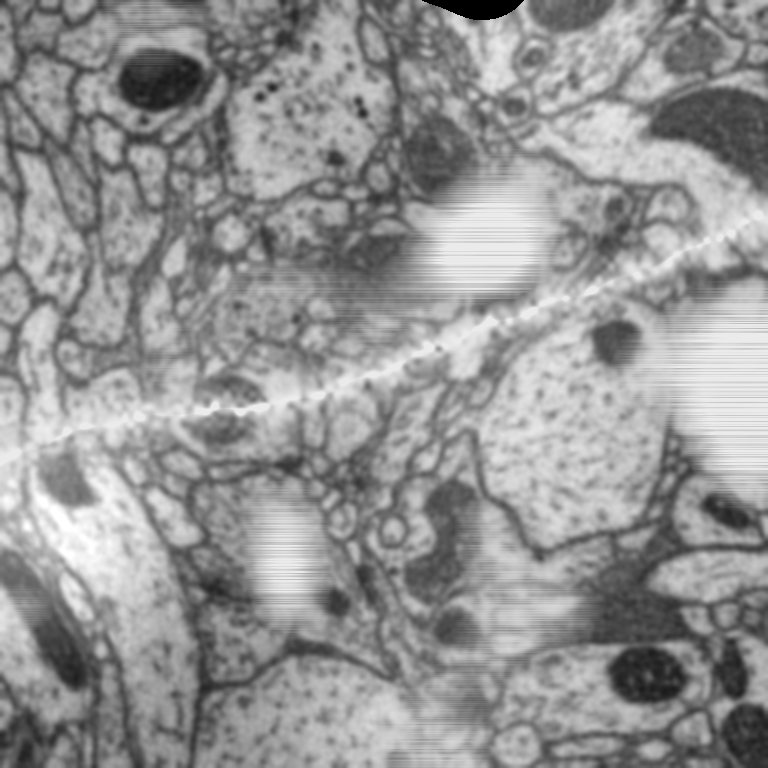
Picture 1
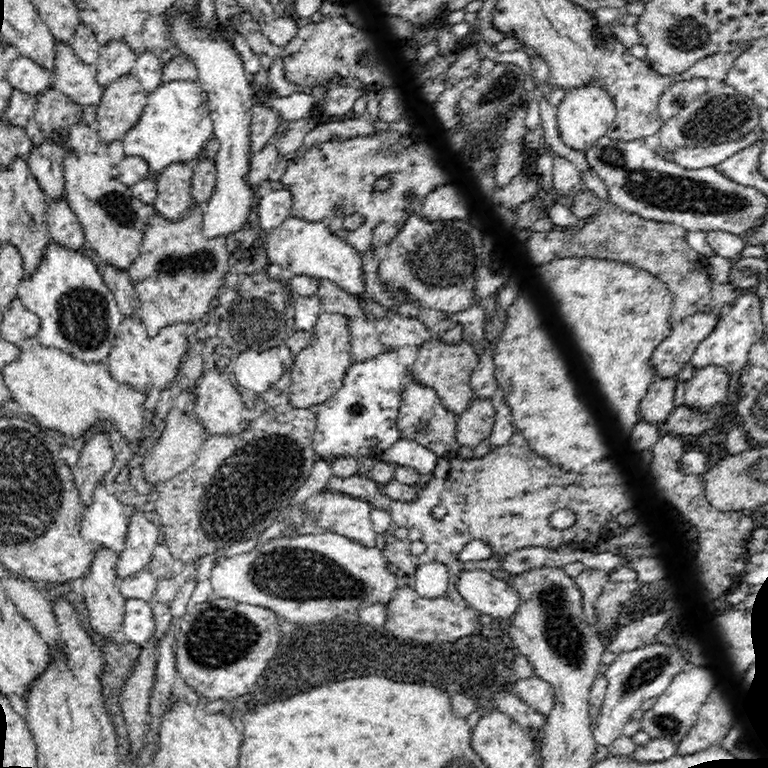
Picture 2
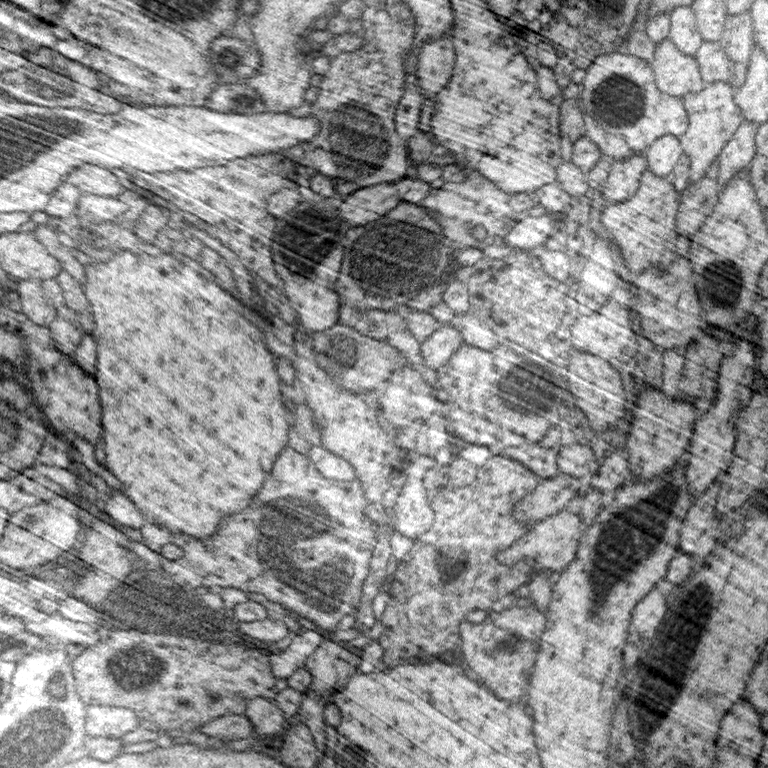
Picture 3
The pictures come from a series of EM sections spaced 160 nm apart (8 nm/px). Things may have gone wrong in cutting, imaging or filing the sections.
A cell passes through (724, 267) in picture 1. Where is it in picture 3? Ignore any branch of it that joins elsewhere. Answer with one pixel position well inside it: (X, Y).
(6, 223)

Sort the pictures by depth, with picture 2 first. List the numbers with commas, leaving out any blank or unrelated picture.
2, 3, 1

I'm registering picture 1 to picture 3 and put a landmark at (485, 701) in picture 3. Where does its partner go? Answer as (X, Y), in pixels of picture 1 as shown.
(254, 691)

